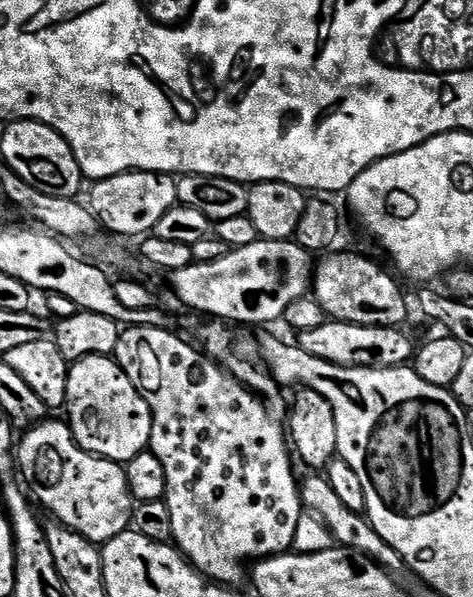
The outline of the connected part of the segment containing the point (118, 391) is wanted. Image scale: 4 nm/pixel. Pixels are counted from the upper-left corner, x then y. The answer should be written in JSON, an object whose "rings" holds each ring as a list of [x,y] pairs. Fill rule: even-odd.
{"rings":[[[90,356],[74,361],[70,369],[65,413],[67,412],[66,419],[71,425],[76,442],[86,452],[104,456],[107,460],[115,460],[124,466],[133,458],[137,458],[137,454],[148,451],[155,429],[155,417],[151,415],[149,402],[143,397],[139,387],[127,377],[123,367],[111,356]]]}

